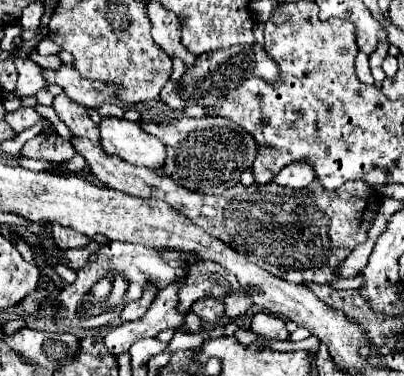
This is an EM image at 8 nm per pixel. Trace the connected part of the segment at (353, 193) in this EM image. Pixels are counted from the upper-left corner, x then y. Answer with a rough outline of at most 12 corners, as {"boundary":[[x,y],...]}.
{"boundary":[[87,107],[53,109],[99,181],[163,199],[287,281],[331,283],[379,193],[237,183],[221,195],[105,153]]}

